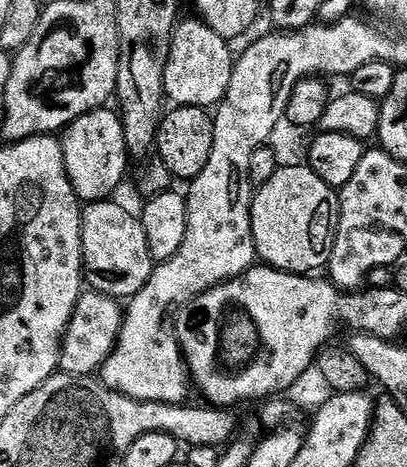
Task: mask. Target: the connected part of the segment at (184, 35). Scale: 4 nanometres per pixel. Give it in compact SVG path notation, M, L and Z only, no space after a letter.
M182 18L173 33L169 60L165 66L165 93L168 102L178 107L209 109L214 105L220 104L231 85L231 73L233 72L235 55L229 52L230 44L223 37L219 37L219 33L215 33L215 29L211 29L207 24L202 23L200 18L192 18Z

